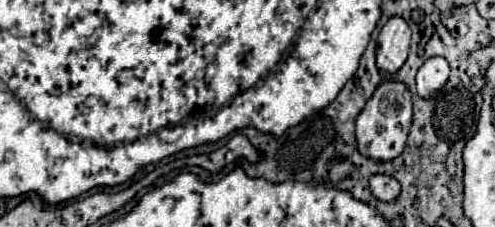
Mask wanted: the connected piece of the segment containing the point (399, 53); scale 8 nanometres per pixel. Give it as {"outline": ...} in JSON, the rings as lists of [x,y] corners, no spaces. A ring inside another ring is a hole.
{"outline":[[[391,17],[377,39],[377,69],[397,73],[407,61],[411,29],[401,17]]]}

